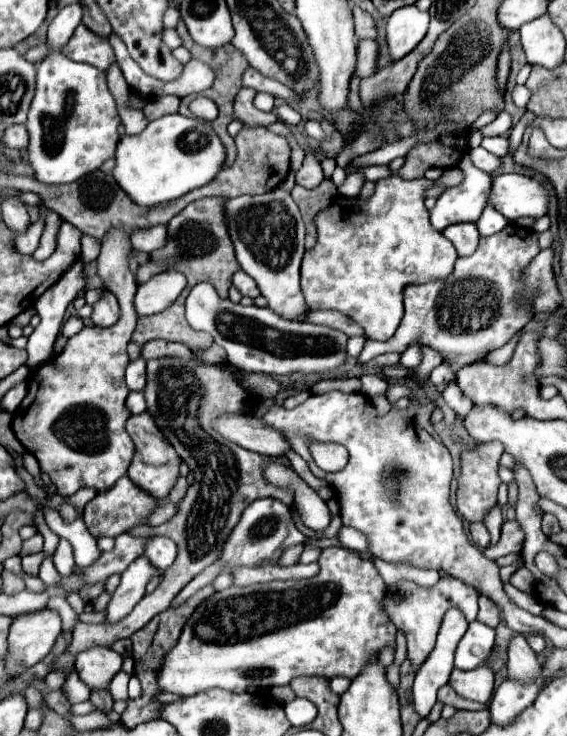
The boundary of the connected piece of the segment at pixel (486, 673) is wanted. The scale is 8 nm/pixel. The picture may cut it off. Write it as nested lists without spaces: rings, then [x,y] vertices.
[[[486,664],[474,670],[454,668],[448,684],[454,688],[458,696],[486,704],[494,692],[494,670]]]

